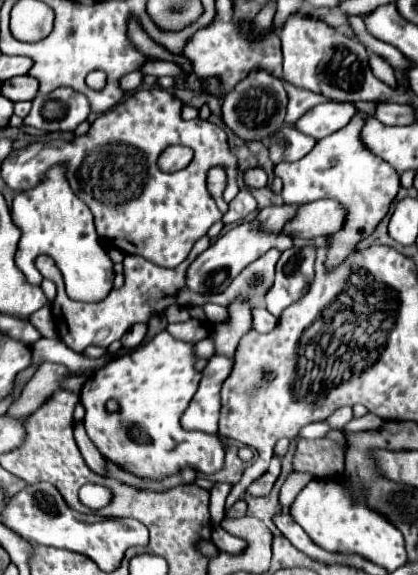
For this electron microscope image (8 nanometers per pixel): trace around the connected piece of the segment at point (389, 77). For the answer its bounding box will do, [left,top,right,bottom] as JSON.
[371,55,397,87]

